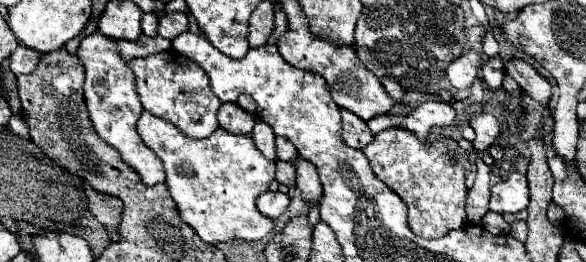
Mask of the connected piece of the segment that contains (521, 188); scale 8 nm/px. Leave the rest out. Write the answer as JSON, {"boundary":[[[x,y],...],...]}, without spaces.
{"boundary":[[[511,174],[505,182],[491,186],[491,212],[521,212],[527,206],[527,180],[523,174]]]}

